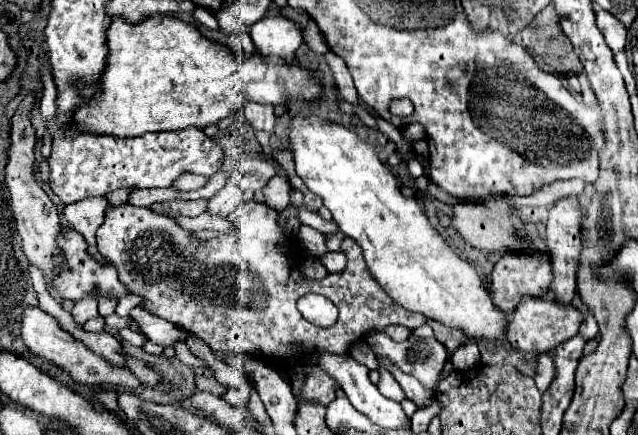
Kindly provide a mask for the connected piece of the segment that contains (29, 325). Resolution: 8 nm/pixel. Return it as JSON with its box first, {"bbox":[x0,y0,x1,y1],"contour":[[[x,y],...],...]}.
{"bbox":[21,307,141,389],"contour":[[[37,307],[25,309],[23,321],[21,321],[21,337],[23,337],[23,341],[25,341],[25,345],[29,347],[31,353],[35,353],[35,355],[39,355],[43,359],[53,361],[65,373],[69,373],[71,379],[75,379],[77,383],[87,383],[91,387],[95,385],[109,385],[109,387],[121,385],[121,387],[131,387],[131,389],[141,387],[141,381],[127,367],[111,365],[101,355],[95,355],[81,341],[73,339],[67,331],[63,331],[51,315],[47,315],[45,311],[41,311]]]}

